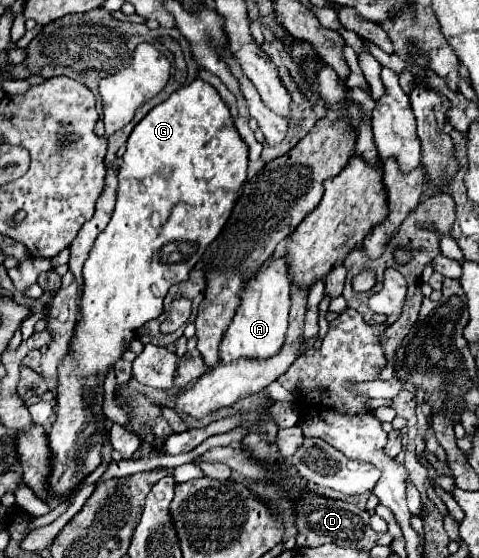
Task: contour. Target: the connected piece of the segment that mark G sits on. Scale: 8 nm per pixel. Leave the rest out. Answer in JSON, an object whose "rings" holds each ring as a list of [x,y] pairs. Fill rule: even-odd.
{"rings":[[[196,79],[192,85],[180,87],[176,93],[172,93],[168,101],[154,107],[134,127],[122,159],[124,163],[118,175],[120,187],[116,207],[110,223],[96,237],[88,259],[84,261],[84,283],[78,303],[80,317],[70,341],[70,355],[66,355],[66,359],[62,359],[62,367],[58,367],[58,393],[54,405],[56,421],[48,431],[50,449],[54,451],[54,471],[50,473],[50,491],[56,491],[54,499],[70,497],[78,489],[78,485],[102,463],[102,445],[106,443],[108,425],[100,429],[90,411],[90,407],[96,403],[98,389],[104,383],[108,371],[134,341],[136,329],[142,327],[142,323],[148,323],[150,319],[156,319],[164,313],[162,299],[168,289],[188,279],[190,269],[202,259],[206,247],[220,235],[246,181],[248,145],[238,135],[230,111],[220,99],[218,91],[210,83]],[[168,199],[176,199],[178,203],[170,209],[166,223],[154,227],[152,215],[162,213],[162,203]]]}

